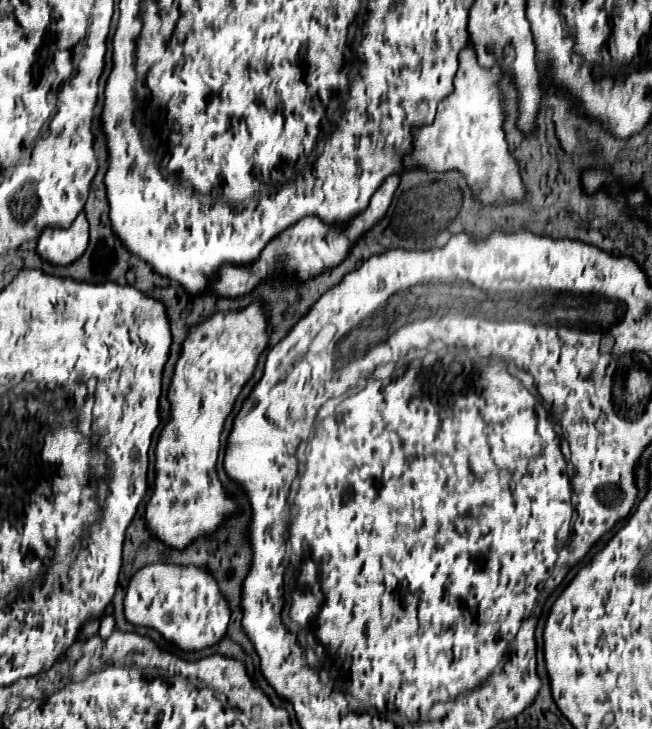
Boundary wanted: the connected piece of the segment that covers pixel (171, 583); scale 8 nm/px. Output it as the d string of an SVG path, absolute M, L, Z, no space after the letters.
M154 563L138 569L132 575L124 597L124 617L128 623L136 627L156 629L166 641L178 645L186 653L192 653L192 651L202 651L206 647L212 647L224 639L228 631L228 621L230 621L230 607L224 595L220 593L216 579L210 575L208 569L194 567L194 565Z

